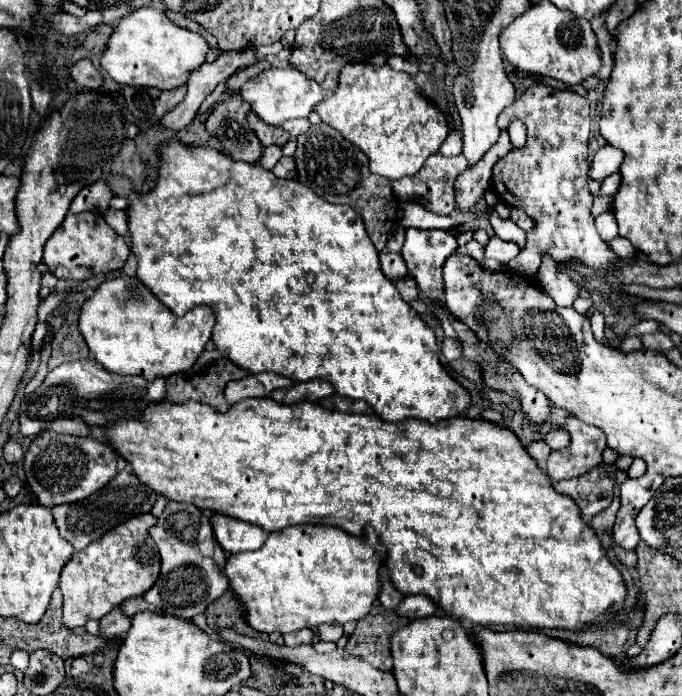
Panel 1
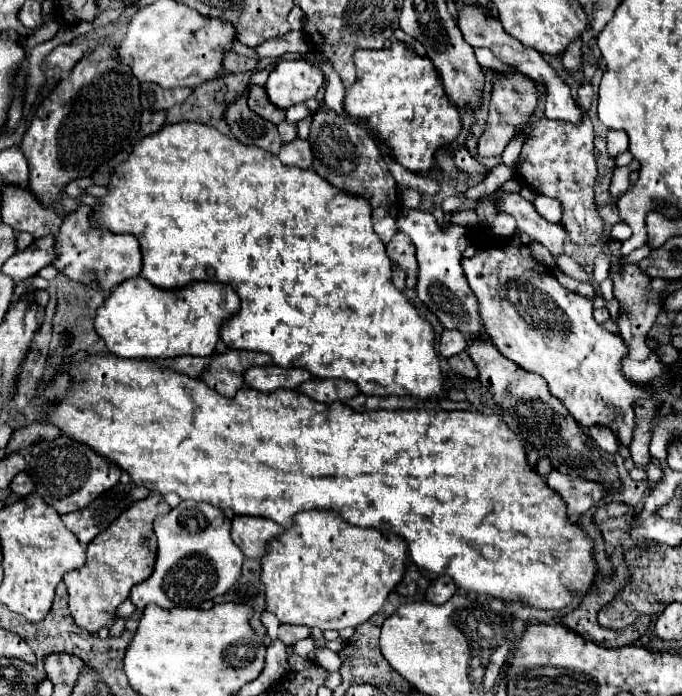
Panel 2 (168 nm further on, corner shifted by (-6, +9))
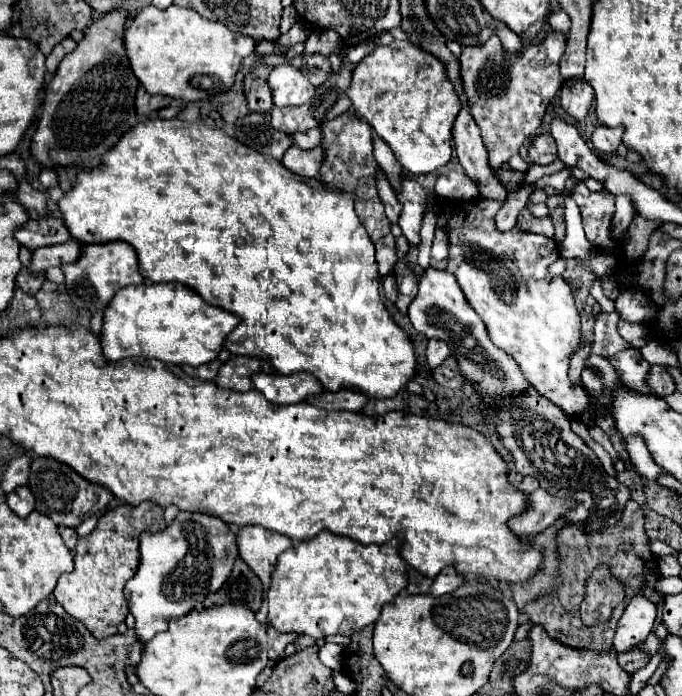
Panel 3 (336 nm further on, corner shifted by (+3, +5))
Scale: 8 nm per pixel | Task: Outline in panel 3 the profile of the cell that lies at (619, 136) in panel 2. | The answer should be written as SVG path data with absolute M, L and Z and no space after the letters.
M600 125L600 127L596 127L596 131L592 133L592 143L594 143L594 147L596 147L600 153L612 155L612 153L616 153L618 145L622 143L622 133L624 133L622 127L614 127L614 129L612 129L612 127Z

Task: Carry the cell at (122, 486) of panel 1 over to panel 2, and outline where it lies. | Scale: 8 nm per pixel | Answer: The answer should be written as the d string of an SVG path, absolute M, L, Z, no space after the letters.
M117 483L111 491L95 499L83 511L63 515L63 523L83 545L87 545L95 535L105 531L129 505L145 499L147 495L149 491L145 487L137 487L135 483Z

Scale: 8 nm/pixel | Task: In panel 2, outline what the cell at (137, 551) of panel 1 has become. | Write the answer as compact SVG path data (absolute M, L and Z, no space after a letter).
M151 493L127 507L121 517L117 517L107 527L107 531L89 543L85 565L81 569L69 571L63 577L63 583L69 591L69 611L79 627L97 633L101 627L111 627L115 623L115 611L127 599L131 587L147 579L153 571L157 557L153 519L169 511L171 507L165 503L165 499L157 493Z

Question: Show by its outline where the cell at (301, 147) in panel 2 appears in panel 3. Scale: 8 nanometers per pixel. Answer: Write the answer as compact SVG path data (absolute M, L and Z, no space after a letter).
M292 145L286 153L284 153L284 159L282 159L282 165L286 169L290 169L292 173L296 175L306 175L306 177L316 177L318 175L318 169L320 169L320 159L322 159L322 151L320 147L314 147L314 149L300 149L296 145Z

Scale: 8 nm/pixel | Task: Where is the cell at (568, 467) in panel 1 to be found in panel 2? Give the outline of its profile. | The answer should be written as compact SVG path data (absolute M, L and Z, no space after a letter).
M593 425L589 427L589 437L605 451L605 453L617 453L619 443L617 437L613 435L613 431L609 431L609 427L601 427L601 425Z

